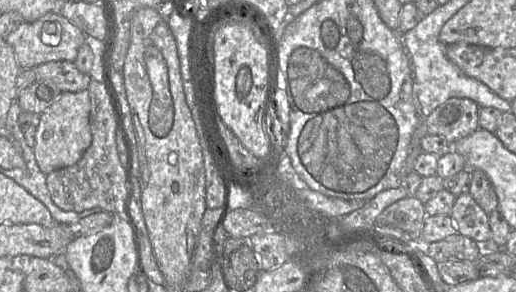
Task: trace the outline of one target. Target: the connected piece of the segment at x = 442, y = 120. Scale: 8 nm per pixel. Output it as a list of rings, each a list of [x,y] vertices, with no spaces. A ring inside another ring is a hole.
[[[450,98],[436,107],[425,119],[427,133],[444,137],[454,144],[479,128],[479,106],[467,98]]]

